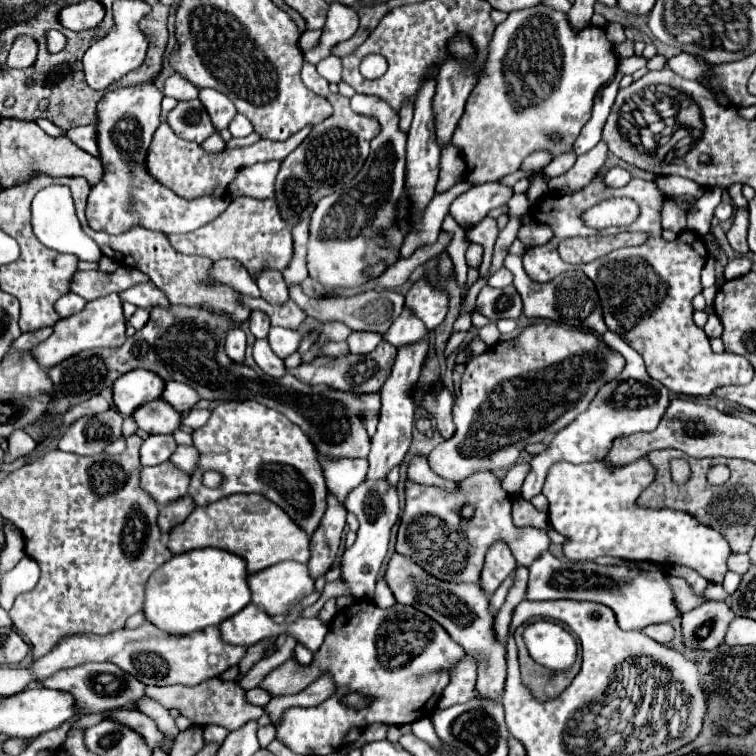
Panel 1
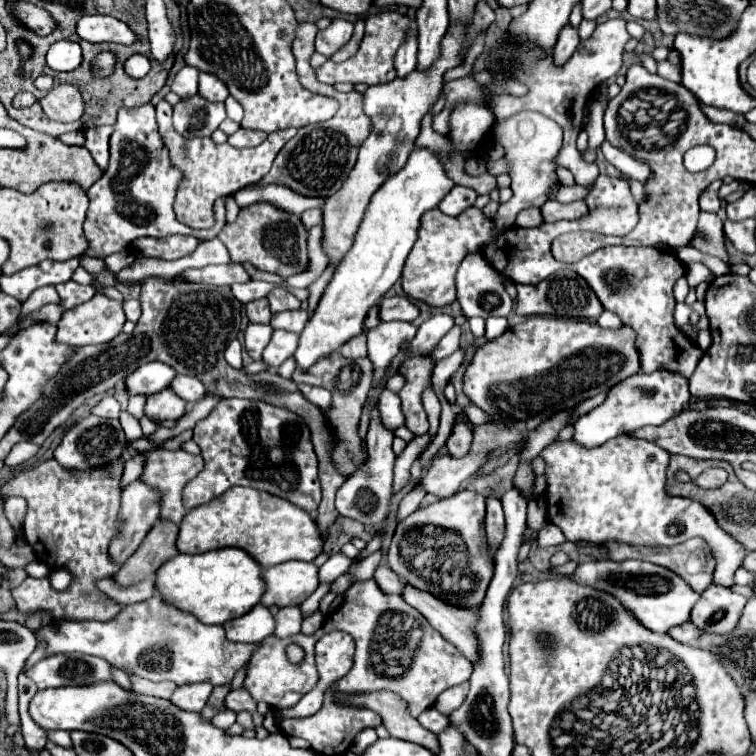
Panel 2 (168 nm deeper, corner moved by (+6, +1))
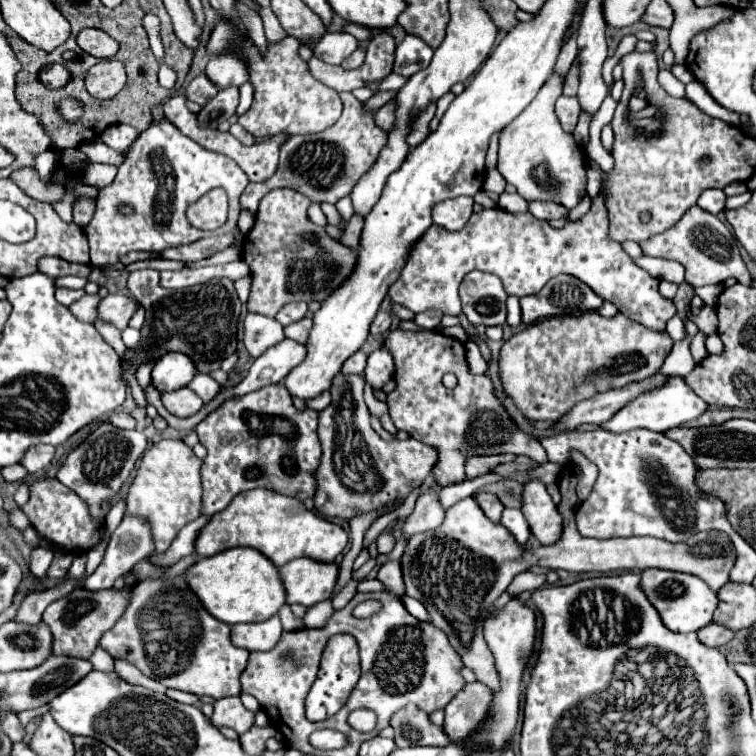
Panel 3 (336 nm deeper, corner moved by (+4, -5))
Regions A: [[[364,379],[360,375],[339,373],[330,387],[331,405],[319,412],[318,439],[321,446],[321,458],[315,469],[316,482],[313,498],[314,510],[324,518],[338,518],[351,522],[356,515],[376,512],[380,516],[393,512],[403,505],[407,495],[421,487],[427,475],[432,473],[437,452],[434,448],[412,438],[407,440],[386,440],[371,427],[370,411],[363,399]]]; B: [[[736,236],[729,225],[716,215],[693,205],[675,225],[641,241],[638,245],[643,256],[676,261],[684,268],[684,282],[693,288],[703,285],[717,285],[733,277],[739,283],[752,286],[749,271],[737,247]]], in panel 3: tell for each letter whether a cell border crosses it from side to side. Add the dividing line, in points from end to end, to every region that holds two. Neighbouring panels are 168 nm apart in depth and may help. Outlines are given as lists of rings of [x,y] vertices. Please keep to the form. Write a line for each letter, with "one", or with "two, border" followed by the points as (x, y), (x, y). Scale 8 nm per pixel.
A: one
B: one

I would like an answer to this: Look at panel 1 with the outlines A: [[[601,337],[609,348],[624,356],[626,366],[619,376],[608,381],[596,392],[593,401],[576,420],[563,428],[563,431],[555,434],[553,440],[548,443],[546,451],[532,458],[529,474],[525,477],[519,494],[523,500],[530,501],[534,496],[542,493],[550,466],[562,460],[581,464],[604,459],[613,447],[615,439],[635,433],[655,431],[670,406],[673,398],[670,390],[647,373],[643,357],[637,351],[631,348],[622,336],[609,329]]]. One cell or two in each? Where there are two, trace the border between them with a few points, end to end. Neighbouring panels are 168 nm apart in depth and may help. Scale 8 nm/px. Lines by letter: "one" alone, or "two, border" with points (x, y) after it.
A: one

